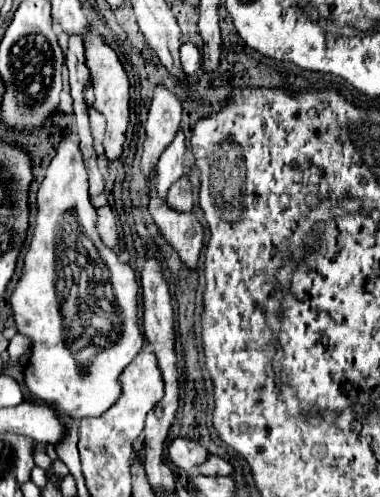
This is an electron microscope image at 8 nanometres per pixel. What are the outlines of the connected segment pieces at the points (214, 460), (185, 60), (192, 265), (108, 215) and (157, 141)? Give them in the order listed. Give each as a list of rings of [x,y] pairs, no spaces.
[[[209,454],[209,458],[207,458],[203,464],[199,464],[197,470],[199,470],[201,474],[205,474],[205,476],[217,476],[217,474],[229,476],[233,468],[231,468],[231,464],[225,462],[223,458],[219,458],[219,456],[215,456],[215,454]]]
[[[189,42],[189,44],[181,46],[181,66],[183,66],[187,76],[191,76],[193,72],[199,70],[199,66],[201,66],[201,54],[195,48],[195,44]]]
[[[151,198],[149,214],[159,234],[179,254],[181,264],[195,272],[203,246],[203,226],[197,222],[195,214],[177,214],[167,206],[167,202],[159,202],[159,198]]]
[[[109,206],[97,210],[97,232],[101,242],[117,242],[117,220]]]
[[[163,86],[155,88],[155,96],[149,108],[147,118],[147,138],[143,142],[143,156],[141,156],[141,174],[145,178],[151,176],[153,168],[159,162],[163,150],[173,142],[181,122],[181,100],[167,92]]]

